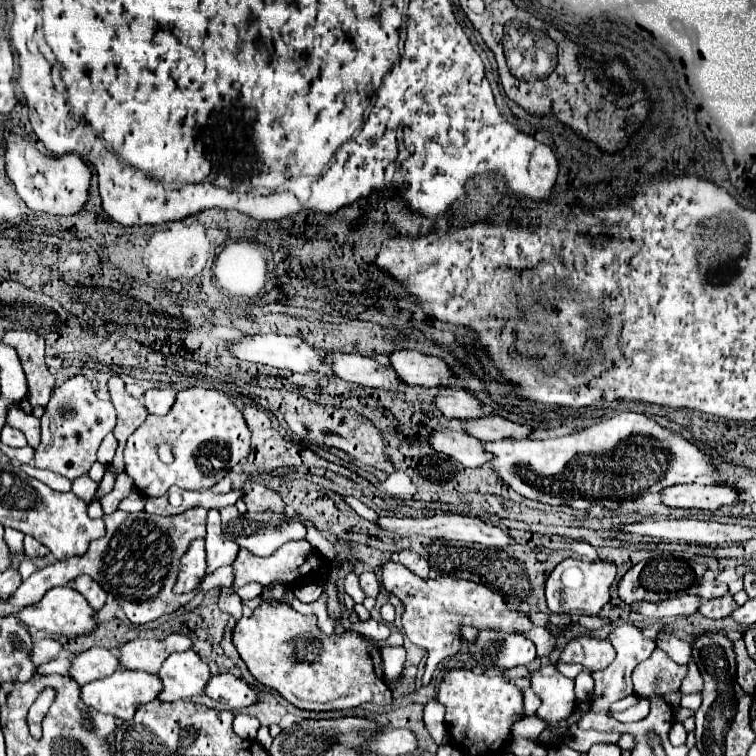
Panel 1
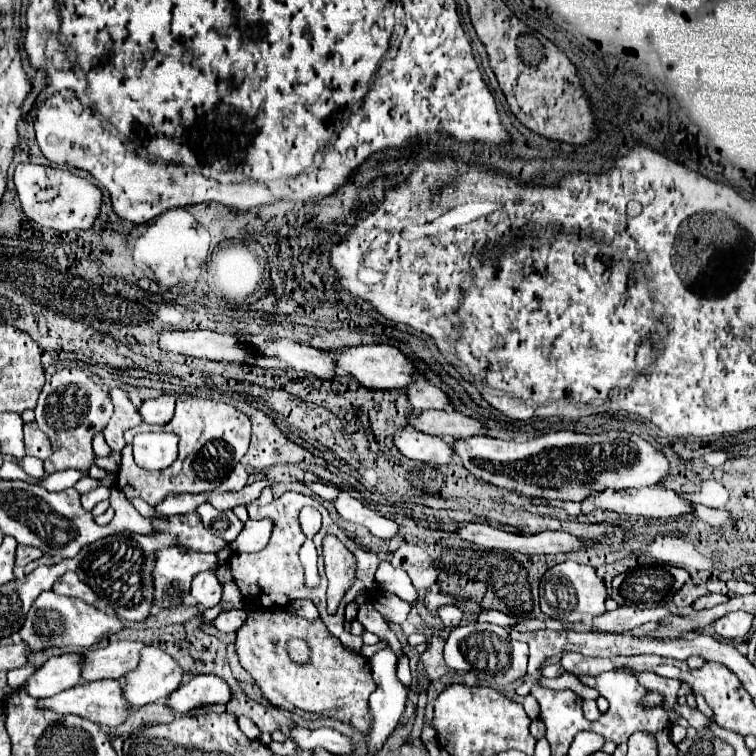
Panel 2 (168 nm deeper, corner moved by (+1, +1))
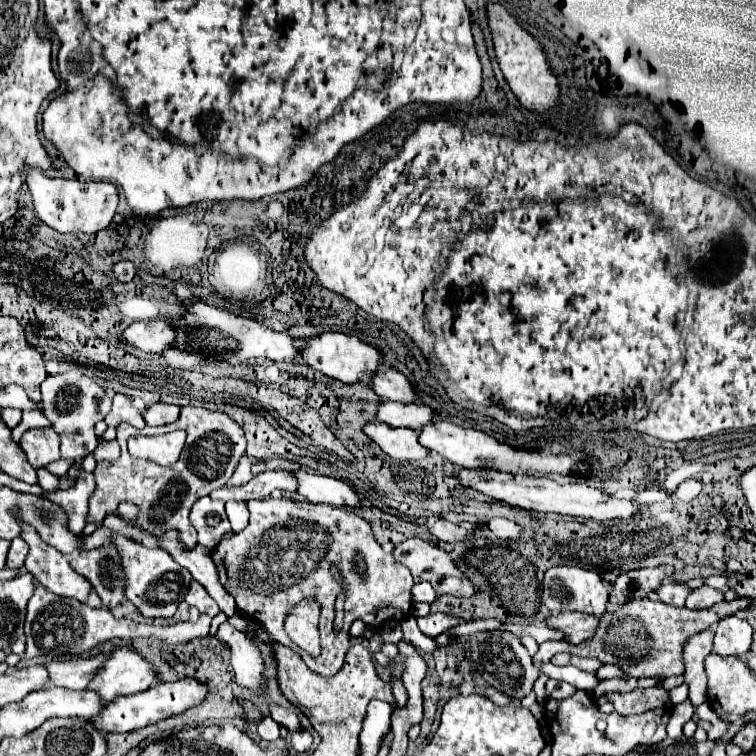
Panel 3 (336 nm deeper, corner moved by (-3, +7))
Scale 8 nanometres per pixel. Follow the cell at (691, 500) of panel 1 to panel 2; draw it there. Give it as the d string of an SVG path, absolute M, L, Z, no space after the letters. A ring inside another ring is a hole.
M632 488L632 490L604 490L592 494L592 498L582 502L582 512L592 512L594 508L616 510L620 514L646 516L646 518L672 518L690 514L694 510L692 502L670 488Z

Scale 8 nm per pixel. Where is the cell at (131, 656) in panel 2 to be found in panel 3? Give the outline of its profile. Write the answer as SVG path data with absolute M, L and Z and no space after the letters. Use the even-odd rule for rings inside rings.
M98 654L92 658L70 658L70 660L54 660L46 664L48 668L48 684L68 690L84 690L88 684L88 676L100 668L100 664L108 658L108 654Z

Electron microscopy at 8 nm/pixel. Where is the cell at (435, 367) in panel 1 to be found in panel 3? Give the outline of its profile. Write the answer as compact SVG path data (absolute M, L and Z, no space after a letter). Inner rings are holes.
M326 332L326 334L320 334L320 336L308 338L304 342L304 346L300 348L300 358L298 358L300 364L314 368L328 378L340 380L340 382L346 382L346 384L354 384L354 382L366 382L368 384L368 380L376 374L380 360L382 360L382 356L374 346L362 344L354 336L336 334L336 332Z

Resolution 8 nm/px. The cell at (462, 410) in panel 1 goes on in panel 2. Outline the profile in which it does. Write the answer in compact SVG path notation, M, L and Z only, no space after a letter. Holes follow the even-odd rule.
M422 380L414 382L412 386L406 386L406 394L416 412L424 412L430 408L446 410L452 406L450 398L440 388L436 388L434 384L422 384Z

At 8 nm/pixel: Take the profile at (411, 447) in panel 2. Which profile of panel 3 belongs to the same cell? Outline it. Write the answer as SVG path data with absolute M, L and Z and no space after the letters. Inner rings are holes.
M370 420L362 428L362 432L394 460L410 462L410 460L420 460L420 458L428 456L428 452L424 452L424 448L420 448L420 442L416 440L416 430L392 428L388 424Z

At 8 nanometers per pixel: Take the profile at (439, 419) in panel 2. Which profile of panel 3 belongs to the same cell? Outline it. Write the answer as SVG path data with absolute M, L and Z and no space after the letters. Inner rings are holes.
M380 402L376 420L388 426L402 426L402 428L420 428L420 424L428 424L428 420L436 418L434 412L424 404L406 404L406 402Z

